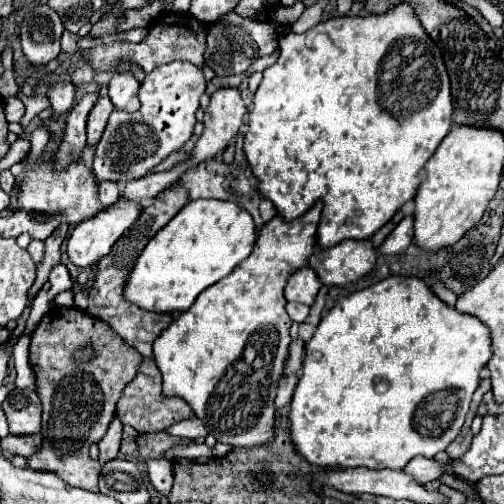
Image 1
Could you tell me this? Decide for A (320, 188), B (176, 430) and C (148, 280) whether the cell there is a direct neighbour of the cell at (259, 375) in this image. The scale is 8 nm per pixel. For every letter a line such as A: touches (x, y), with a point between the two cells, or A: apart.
A: touches (303, 214)
B: touches (203, 423)
C: touches (225, 276)

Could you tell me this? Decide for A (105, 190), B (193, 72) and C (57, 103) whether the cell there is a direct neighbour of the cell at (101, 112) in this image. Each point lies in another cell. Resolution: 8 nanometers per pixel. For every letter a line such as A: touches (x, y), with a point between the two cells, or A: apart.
A: apart
B: touches (104, 128)
C: apart

